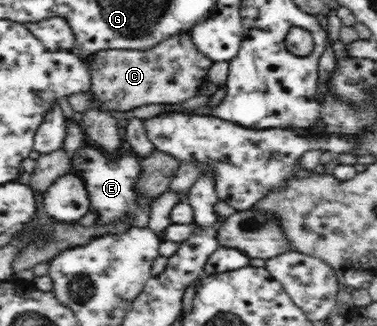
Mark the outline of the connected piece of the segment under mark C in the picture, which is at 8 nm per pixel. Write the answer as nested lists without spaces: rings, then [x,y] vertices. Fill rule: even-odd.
[[[175,33],[151,48],[97,51],[89,60],[90,91],[109,112],[128,112],[149,104],[181,104],[198,95],[212,60],[194,46],[189,33]]]

